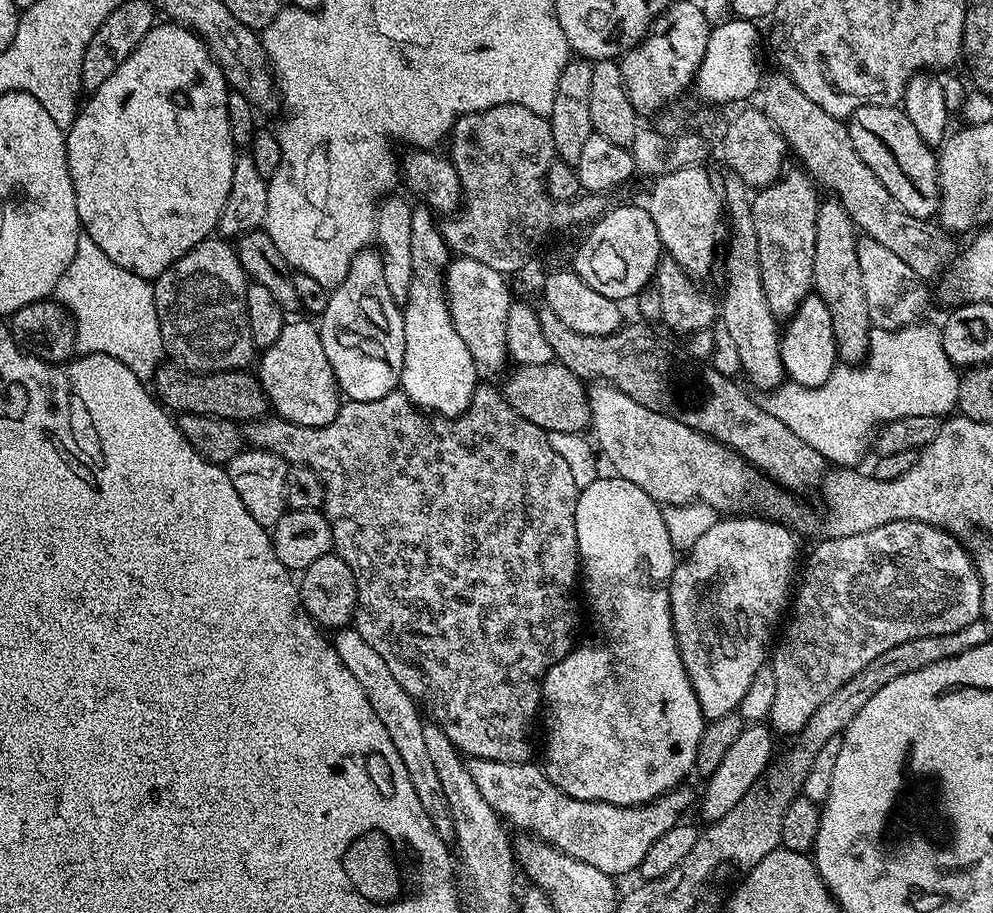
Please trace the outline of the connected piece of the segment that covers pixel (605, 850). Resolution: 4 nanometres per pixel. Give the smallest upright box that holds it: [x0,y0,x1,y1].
[467,758,694,878]

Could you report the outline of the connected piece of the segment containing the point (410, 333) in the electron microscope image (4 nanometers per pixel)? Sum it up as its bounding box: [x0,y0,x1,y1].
[400,206,478,418]

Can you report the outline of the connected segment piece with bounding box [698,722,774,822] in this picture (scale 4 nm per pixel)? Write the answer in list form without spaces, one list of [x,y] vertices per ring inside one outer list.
[[[752,722],[745,726],[738,738],[731,743],[718,768],[706,777],[705,784],[708,785],[704,788],[704,797],[701,800],[699,797],[698,808],[700,804],[700,812],[705,816],[705,821],[726,818],[726,814],[730,814],[730,810],[734,810],[734,806],[738,806],[738,802],[746,798],[746,794],[759,782],[774,759],[772,739],[774,733],[767,723]]]

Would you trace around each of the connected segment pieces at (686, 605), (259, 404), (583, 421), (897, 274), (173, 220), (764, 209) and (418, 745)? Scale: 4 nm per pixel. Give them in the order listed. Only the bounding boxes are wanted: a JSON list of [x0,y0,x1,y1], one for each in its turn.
[[668,518,798,722],[154,362,270,422],[502,362,592,433],[857,239,930,332],[66,22,238,281],[750,170,820,318],[331,626,455,841]]

